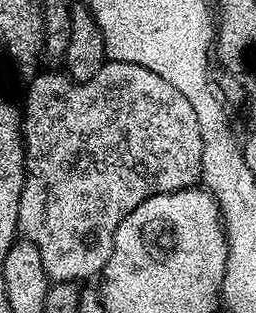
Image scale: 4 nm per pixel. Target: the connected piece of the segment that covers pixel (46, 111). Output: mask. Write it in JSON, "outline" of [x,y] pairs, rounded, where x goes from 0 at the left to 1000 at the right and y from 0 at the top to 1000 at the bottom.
{"outline":[[[414,192],[402,214],[387,214],[387,240],[371,240],[336,259],[293,259],[281,246],[250,230],[176,233],[148,230],[145,243],[109,262],[113,288],[98,297],[98,348],[90,335],[90,371],[82,377],[82,435],[98,444],[98,569],[90,572],[90,610],[74,636],[74,687],[66,690],[66,725],[78,754],[94,767],[121,773],[152,802],[152,827],[168,840],[168,866],[188,879],[195,901],[281,898],[289,904],[332,904],[344,885],[375,888],[398,869],[418,840],[418,827],[434,827],[434,802],[441,799],[441,754],[465,725],[465,712],[480,712],[480,700],[512,674],[527,674],[527,661],[543,661],[543,649],[559,649],[574,633],[602,629],[625,617],[691,620],[703,604],[734,604],[773,588],[785,559],[785,511],[793,508],[793,444],[777,419],[777,380],[762,380],[762,355],[746,342],[746,329],[730,329],[727,310],[707,294],[684,291],[684,278],[668,278],[668,265],[652,265],[652,252],[637,252],[625,240],[605,240],[605,227],[574,227],[574,214],[543,214],[543,201],[480,201],[477,195]]]}

